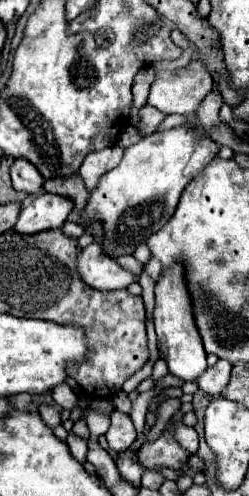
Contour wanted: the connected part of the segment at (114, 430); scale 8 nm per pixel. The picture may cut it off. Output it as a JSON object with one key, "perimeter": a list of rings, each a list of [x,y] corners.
{"perimeter":[[[116,408],[112,410],[110,418],[112,418],[112,426],[110,426],[110,430],[106,432],[108,446],[110,446],[114,452],[124,452],[124,450],[128,450],[128,448],[132,446],[132,442],[136,440],[134,424],[132,424],[130,416],[118,412]]]}

